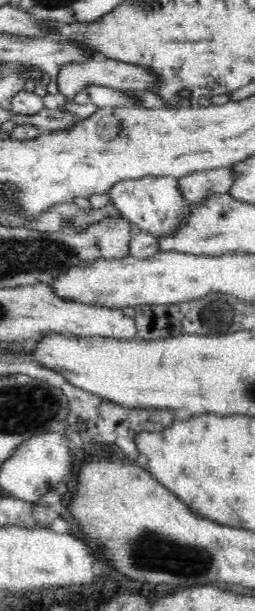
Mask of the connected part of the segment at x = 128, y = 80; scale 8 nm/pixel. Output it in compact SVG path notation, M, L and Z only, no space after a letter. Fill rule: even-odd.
M99 58L83 61L83 63L71 63L71 65L63 65L57 73L59 92L67 97L69 101L81 90L86 90L86 86L109 87L121 91L155 91L157 83L159 83L159 78L151 68L133 66L133 64L121 63L113 59Z

